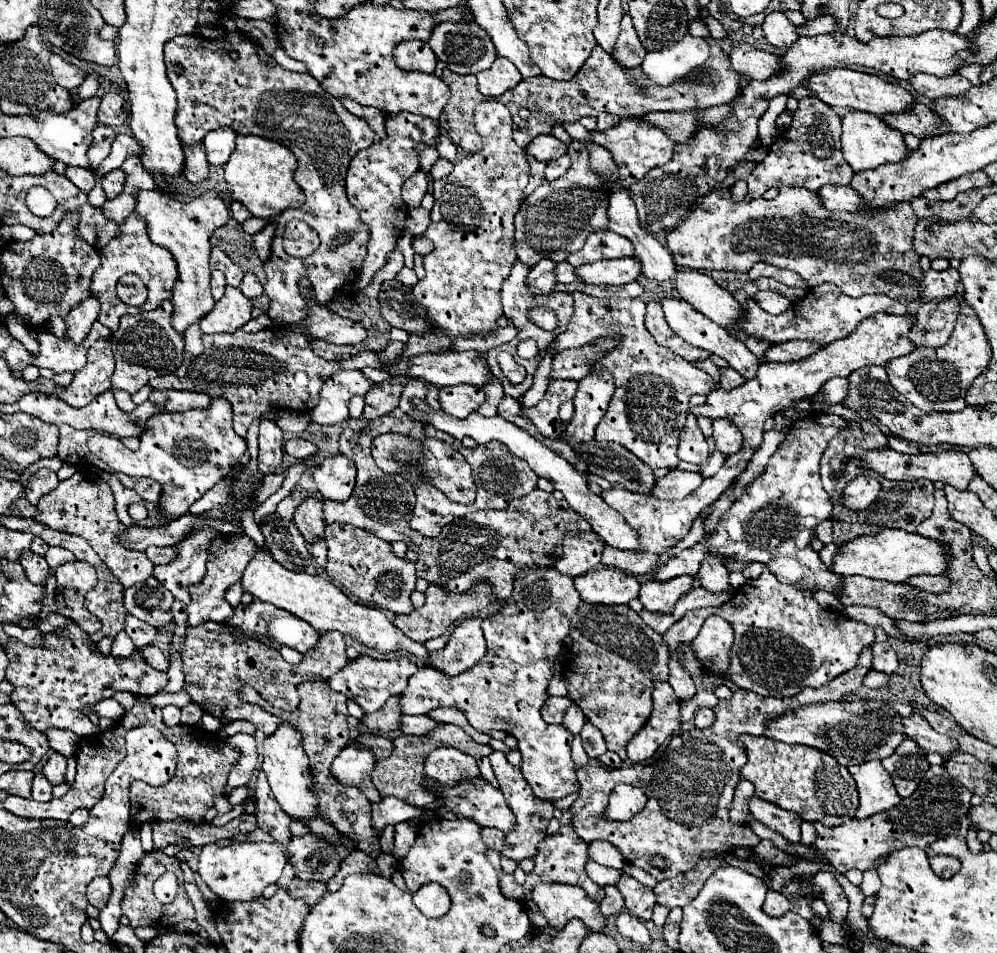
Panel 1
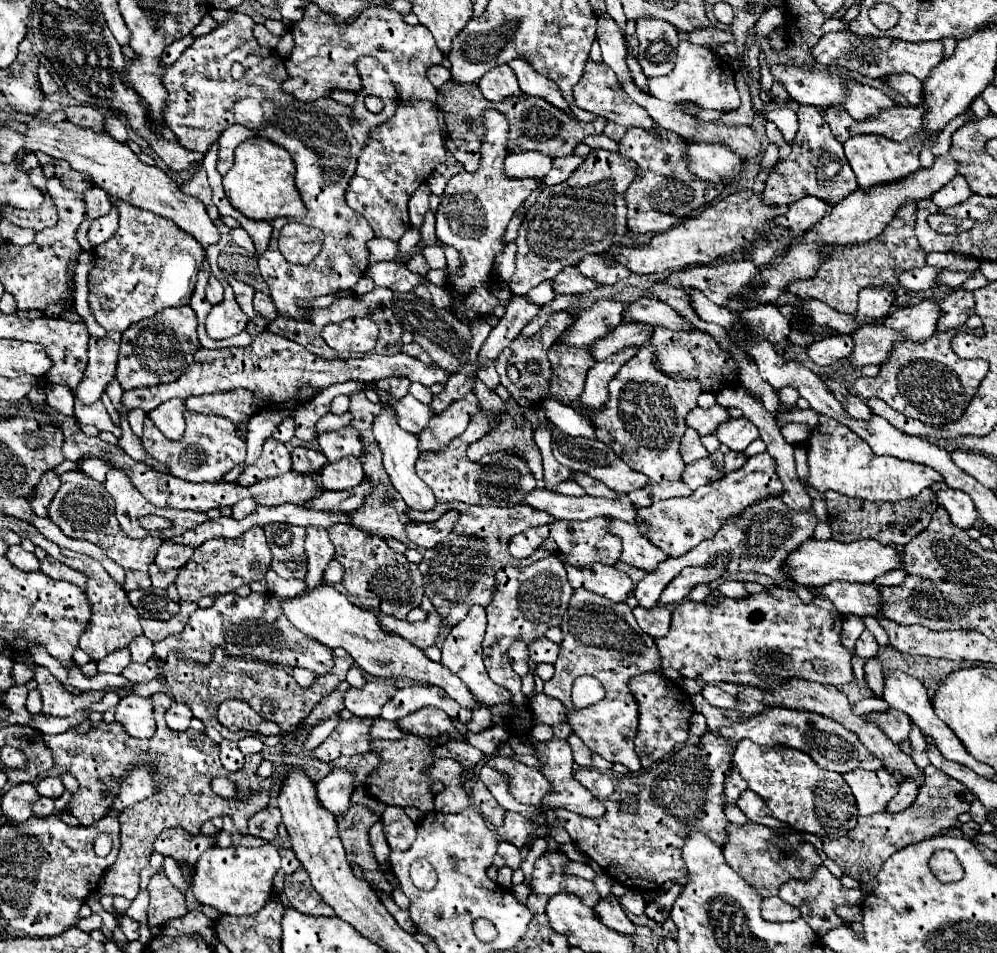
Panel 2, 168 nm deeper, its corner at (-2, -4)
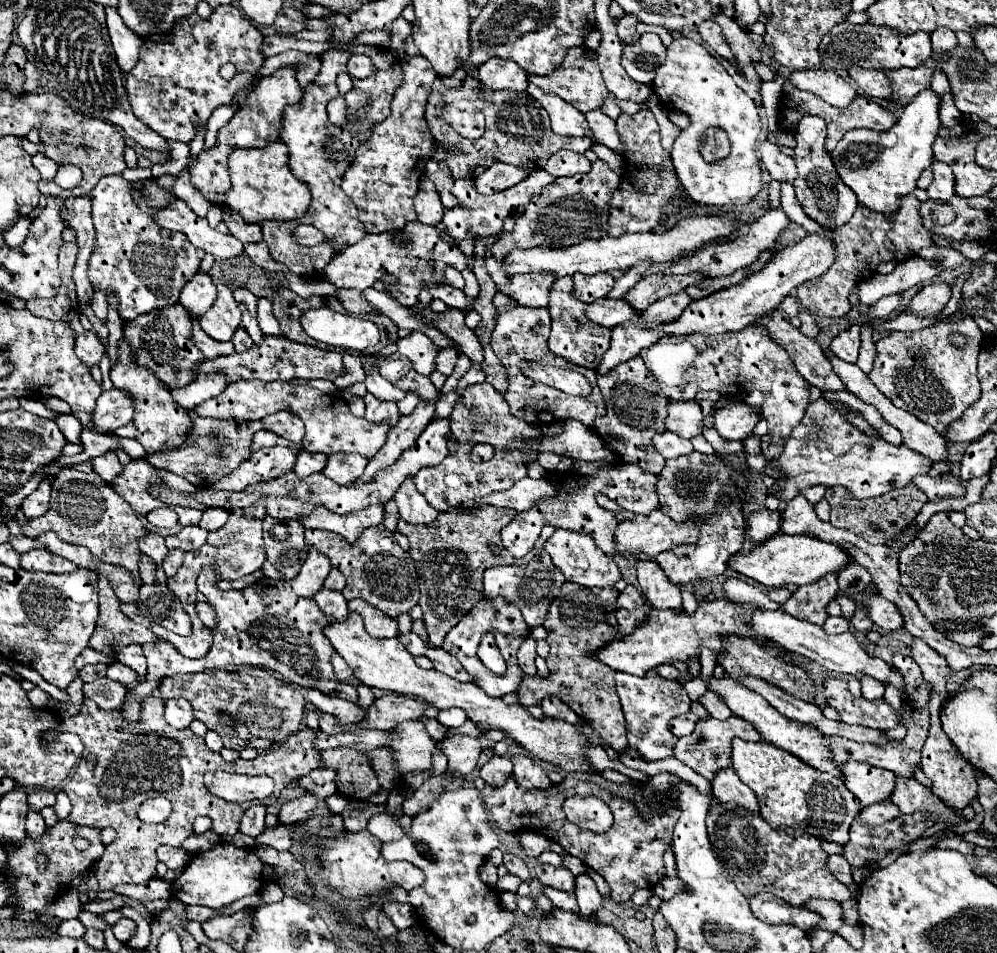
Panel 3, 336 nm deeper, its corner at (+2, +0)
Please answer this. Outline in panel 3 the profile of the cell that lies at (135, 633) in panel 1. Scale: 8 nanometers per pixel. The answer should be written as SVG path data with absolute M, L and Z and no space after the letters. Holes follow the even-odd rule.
M129 644L127 648L123 648L119 654L117 654L117 660L129 668L133 668L137 672L139 678L143 678L147 674L147 664L145 664L145 656L141 652L141 646L139 644Z

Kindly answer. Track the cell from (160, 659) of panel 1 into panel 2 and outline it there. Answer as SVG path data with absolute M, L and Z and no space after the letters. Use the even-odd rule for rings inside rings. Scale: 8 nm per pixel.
M151 658L151 660L147 660L147 662L143 662L143 664L131 662L121 674L123 674L127 680L131 680L131 682L149 682L149 680L161 676L159 660L157 660L157 658Z

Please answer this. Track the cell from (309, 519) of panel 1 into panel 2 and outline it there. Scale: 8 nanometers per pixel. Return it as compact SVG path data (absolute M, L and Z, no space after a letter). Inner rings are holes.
M307 526L307 540L305 540L305 552L307 552L307 560L309 560L309 572L307 572L307 586L313 588L317 584L321 584L323 580L323 572L329 564L329 560L333 560L333 542L327 534L325 528L321 526Z

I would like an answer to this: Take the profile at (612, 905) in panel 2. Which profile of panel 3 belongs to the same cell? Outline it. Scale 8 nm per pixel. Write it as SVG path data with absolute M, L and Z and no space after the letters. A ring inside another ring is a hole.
M579 874L575 876L575 896L577 896L577 902L579 902L579 910L583 916L591 916L595 914L597 910L601 910L601 894L597 892L593 880L587 876L587 874Z

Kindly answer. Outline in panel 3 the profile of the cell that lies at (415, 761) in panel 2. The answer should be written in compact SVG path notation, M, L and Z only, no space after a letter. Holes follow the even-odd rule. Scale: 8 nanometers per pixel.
M335 748L321 752L321 766L337 772L337 792L347 798L367 800L379 790L369 758L351 748Z

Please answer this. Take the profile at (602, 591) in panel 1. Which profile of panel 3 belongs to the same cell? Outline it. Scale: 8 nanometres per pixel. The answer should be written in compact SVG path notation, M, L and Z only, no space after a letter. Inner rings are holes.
M557 528L551 534L551 538L545 542L545 552L551 556L551 562L563 572L563 576L569 582L583 586L613 586L621 578L621 572L613 562L613 558L605 556L587 534L577 534L571 530Z

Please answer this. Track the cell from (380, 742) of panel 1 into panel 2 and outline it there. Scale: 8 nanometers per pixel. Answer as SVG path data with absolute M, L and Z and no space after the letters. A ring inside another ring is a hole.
M365 752L365 754L355 754L355 756L339 756L337 760L331 762L331 766L337 768L349 768L357 774L357 786L363 786L367 776L381 764L381 756L377 752Z

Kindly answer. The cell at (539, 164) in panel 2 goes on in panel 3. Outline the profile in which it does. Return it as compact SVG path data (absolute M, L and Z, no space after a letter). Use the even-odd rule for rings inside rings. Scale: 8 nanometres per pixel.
M497 162L489 166L481 176L475 178L475 190L481 194L495 194L519 184L525 176L527 172L521 172L519 168Z

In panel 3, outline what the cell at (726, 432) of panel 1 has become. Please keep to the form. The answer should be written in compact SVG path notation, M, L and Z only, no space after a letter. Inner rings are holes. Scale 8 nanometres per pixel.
M727 402L715 412L715 430L727 440L745 440L757 422L759 414L745 402Z

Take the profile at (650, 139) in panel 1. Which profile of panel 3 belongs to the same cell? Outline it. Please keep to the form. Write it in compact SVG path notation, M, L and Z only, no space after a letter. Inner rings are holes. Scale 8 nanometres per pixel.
M593 162L593 168L585 176L569 176L557 178L549 188L541 190L541 194L533 196L525 214L517 218L515 230L511 236L499 236L493 246L487 248L485 268L491 274L495 284L509 284L509 276L501 272L501 260L513 248L535 248L537 244L549 244L551 248L563 248L569 244L577 244L577 240L585 238L601 238L605 236L605 224L609 220L607 204L613 192L619 188L621 176L617 176L605 162Z

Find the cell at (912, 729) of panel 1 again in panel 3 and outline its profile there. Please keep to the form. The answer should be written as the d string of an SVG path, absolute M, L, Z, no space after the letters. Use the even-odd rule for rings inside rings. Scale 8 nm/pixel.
M823 680L825 704L839 712L839 720L845 724L857 724L873 730L887 730L897 726L897 712L891 704L881 700L855 698L847 690L845 680Z

